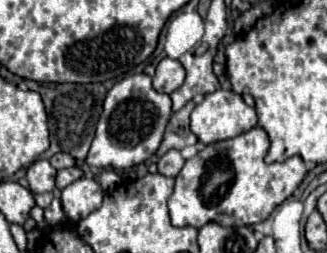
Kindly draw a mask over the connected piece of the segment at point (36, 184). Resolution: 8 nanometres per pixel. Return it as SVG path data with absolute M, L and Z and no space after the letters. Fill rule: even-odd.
M38 158L26 168L26 180L32 192L52 192L54 178L56 178L56 170L50 166L46 158Z

